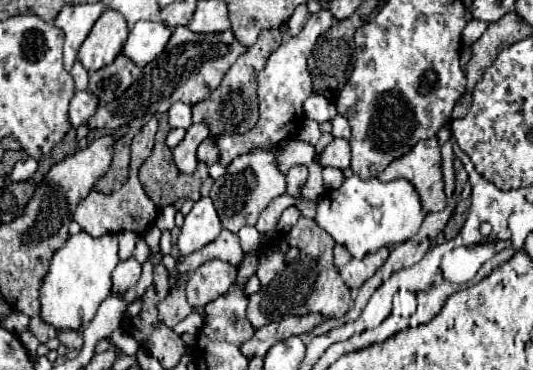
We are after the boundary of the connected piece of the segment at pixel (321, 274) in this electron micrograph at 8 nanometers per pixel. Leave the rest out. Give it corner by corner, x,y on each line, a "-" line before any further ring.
300,217
298,223
284,235
288,245
300,249
298,259
284,269
282,281
274,281
262,287
256,295
248,299
248,319
252,327
264,327
268,323
280,321
292,315
306,315
306,313
320,313
326,319
344,317
344,313
352,307
350,289
344,285
338,269
332,263
332,249
334,239
316,225
314,219

